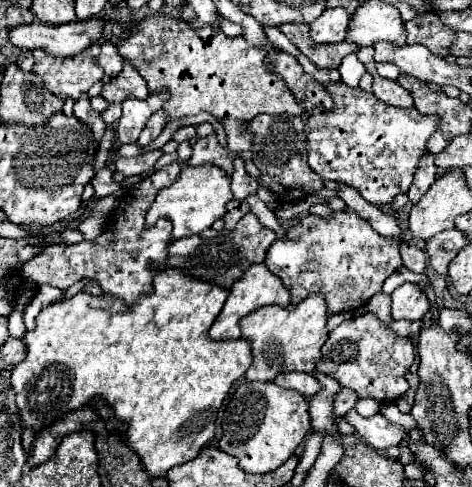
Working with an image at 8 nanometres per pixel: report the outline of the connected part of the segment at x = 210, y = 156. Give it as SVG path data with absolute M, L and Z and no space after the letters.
M208 135L204 139L198 139L198 143L192 149L192 157L188 161L190 165L204 165L204 163L212 163L220 169L226 171L226 177L232 175L232 159L230 155L220 147L220 143L216 141L216 135Z

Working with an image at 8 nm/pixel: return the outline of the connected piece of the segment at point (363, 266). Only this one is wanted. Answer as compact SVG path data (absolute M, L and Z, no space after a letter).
M352 209L336 211L332 221L308 215L284 239L276 239L266 251L264 265L280 277L290 291L290 305L302 303L306 297L320 293L326 301L328 317L354 311L368 303L372 295L382 291L382 283L402 267L400 241L380 237L368 221L360 219Z

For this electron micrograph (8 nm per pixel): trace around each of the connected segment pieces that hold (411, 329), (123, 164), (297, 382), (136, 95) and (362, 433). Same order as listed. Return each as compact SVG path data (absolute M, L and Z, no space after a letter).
M392 319L386 327L388 327L392 333L400 335L400 337L412 337L412 335L420 333L420 329L422 329L422 321L408 321L408 319L400 319L400 321L396 321L396 319Z
M154 149L154 151L146 151L138 157L130 157L130 159L118 159L114 165L116 165L116 171L124 173L124 175L142 175L144 171L148 171L156 159L162 155L162 149Z
M286 373L286 375L278 375L278 379L274 379L274 383L284 387L284 389L294 389L294 391L302 393L304 397L316 395L322 389L320 381L312 373Z
M124 65L120 75L110 85L104 85L102 97L110 105L124 103L126 99L142 99L144 101L148 97L148 87L146 87L146 81L142 79L142 75L138 75L138 71L134 71L134 67Z
M352 409L346 413L346 421L356 429L360 441L376 451L386 451L388 447L396 447L406 437L406 431L402 427L388 423L382 415L372 415L364 419Z

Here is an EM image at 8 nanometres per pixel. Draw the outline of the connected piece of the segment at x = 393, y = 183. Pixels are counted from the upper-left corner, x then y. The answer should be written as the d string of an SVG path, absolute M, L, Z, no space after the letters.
M344 83L324 85L332 99L334 111L316 107L306 123L308 165L322 179L352 185L360 195L372 203L392 203L400 193L412 185L420 157L428 153L426 141L438 129L438 115L422 115L414 107L400 109L382 103L374 93L352 89Z

